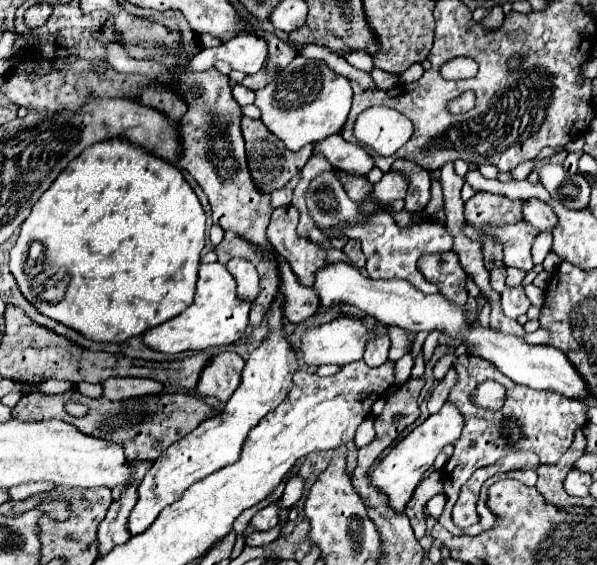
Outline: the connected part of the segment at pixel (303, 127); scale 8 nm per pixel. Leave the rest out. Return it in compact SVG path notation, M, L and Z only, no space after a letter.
M295 56L271 84L255 90L255 106L261 110L263 124L293 152L309 142L339 134L349 116L351 102L353 88L349 78L335 74L323 60L307 60L303 56Z

